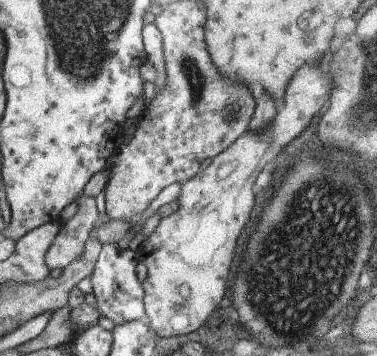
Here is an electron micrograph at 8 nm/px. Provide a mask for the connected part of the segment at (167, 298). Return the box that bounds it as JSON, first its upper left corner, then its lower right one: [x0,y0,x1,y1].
[134,66,332,338]

